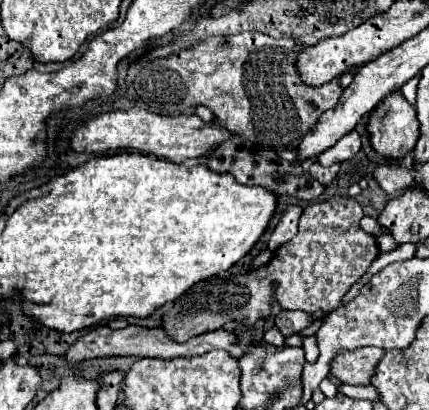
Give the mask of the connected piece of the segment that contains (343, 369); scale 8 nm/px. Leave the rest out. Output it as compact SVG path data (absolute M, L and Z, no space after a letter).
M360 348L360 350L344 350L344 354L336 354L330 366L330 374L344 384L370 384L372 372L380 362L384 350L380 348Z

